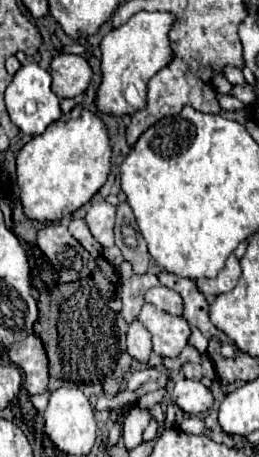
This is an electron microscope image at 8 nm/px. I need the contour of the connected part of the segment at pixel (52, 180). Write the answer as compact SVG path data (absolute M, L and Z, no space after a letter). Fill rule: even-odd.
M75 106L69 114L63 114L57 122L49 124L43 134L29 140L17 154L17 182L21 188L23 212L39 222L71 216L77 208L87 204L93 198L93 194L105 184L111 166L109 162L111 162L111 144L103 120L97 114L81 106Z

